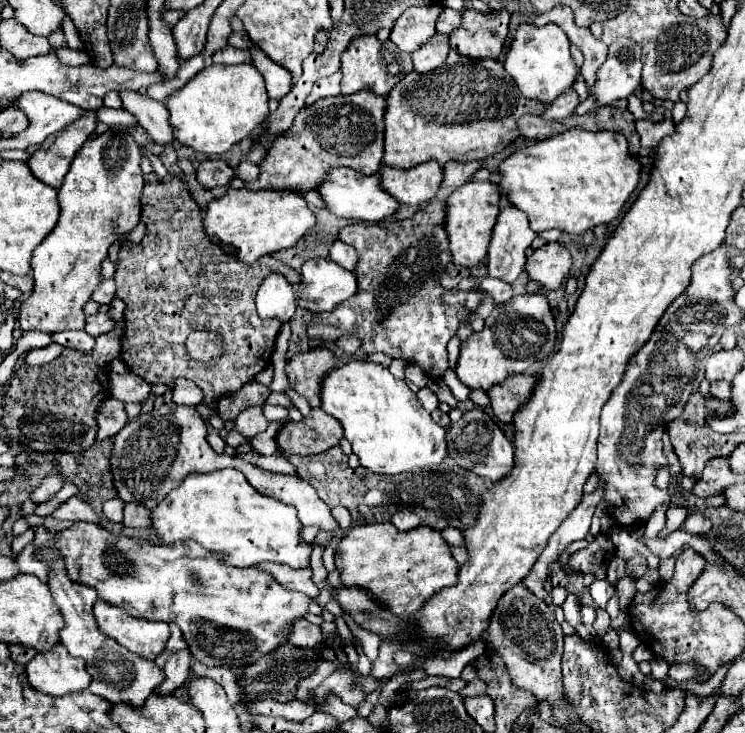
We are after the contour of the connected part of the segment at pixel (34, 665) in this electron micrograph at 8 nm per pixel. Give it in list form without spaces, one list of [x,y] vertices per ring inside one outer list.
[[[60,642],[52,646],[52,650],[38,652],[26,664],[26,674],[30,686],[48,696],[86,690],[92,680],[86,670],[86,662],[82,658],[72,658]]]

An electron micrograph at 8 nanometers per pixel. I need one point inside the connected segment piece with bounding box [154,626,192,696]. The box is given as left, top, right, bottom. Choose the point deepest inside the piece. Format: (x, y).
(174, 660)

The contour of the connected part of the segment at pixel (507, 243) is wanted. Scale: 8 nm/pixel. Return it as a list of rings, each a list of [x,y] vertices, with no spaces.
[[[504,202],[488,248],[488,276],[512,284],[524,270],[526,248],[536,236],[526,214],[510,202]]]

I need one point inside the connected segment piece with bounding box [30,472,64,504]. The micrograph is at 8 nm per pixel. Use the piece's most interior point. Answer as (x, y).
(53, 482)

